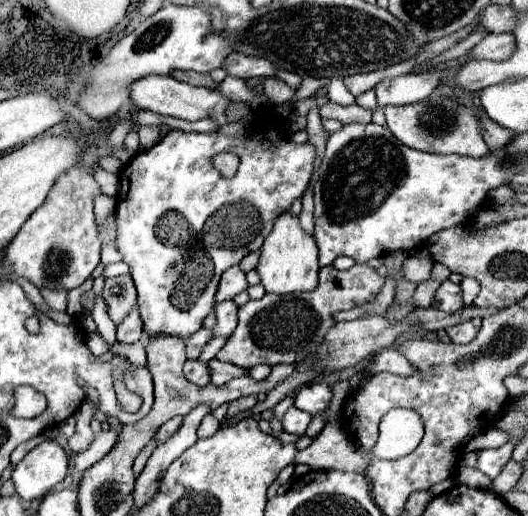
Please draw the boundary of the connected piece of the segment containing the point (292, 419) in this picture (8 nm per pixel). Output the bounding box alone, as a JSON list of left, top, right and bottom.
[284,407,312,435]

